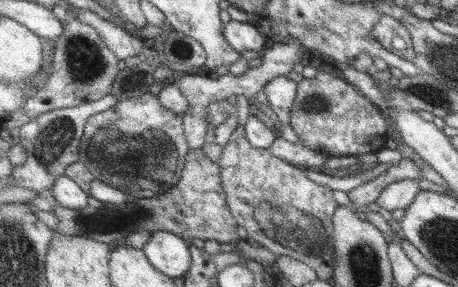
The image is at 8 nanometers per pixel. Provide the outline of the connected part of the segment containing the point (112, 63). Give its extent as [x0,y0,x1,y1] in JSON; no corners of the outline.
[22,21,123,119]

